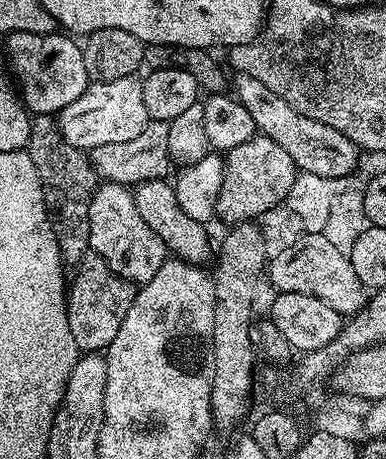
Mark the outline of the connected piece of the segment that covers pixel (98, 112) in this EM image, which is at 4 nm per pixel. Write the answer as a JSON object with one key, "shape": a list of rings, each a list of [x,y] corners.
{"shape":[[[135,75],[117,77],[108,83],[92,82],[73,105],[65,105],[65,109],[58,112],[57,122],[65,141],[89,153],[97,149],[97,145],[113,145],[113,141],[133,141],[133,137],[141,137],[141,129],[149,122],[142,89],[143,84]]]}

